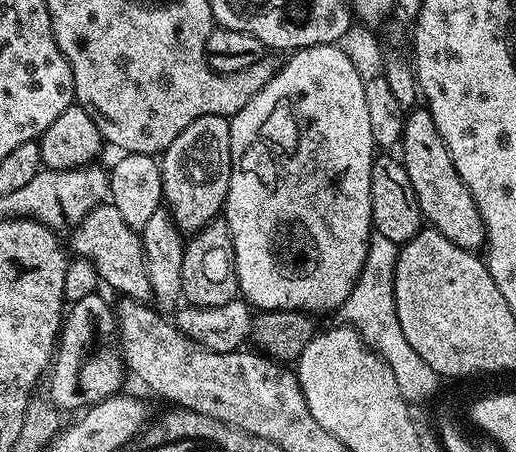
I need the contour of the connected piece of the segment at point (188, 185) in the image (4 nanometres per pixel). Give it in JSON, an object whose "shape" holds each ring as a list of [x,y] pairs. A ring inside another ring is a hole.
{"shape":[[[205,115],[195,119],[173,139],[173,143],[160,156],[164,204],[171,212],[180,232],[190,235],[203,229],[226,206],[229,179],[231,178],[231,125],[230,120],[219,115]]]}

